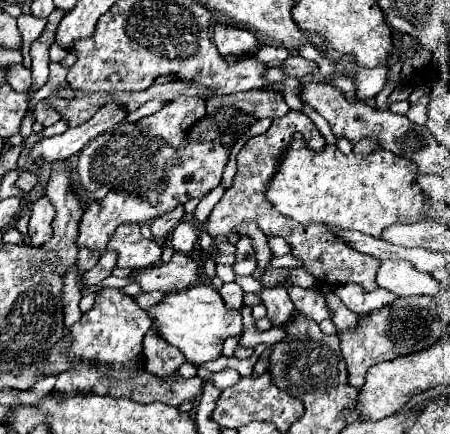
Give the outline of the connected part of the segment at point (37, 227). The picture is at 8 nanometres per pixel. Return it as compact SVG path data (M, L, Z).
M41 196L31 204L29 236L33 240L33 246L43 246L45 242L51 240L51 236L53 236L53 230L51 230L53 218L55 218L55 208L49 202L47 196Z

